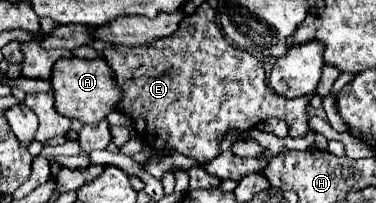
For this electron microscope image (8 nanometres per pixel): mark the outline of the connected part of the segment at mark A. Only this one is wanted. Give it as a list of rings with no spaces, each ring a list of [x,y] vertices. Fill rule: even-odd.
[[[58,59],[52,69],[52,89],[54,89],[54,105],[56,111],[70,119],[80,119],[82,123],[98,123],[108,113],[116,111],[118,101],[122,99],[122,91],[116,85],[114,71],[106,65],[104,59]]]

